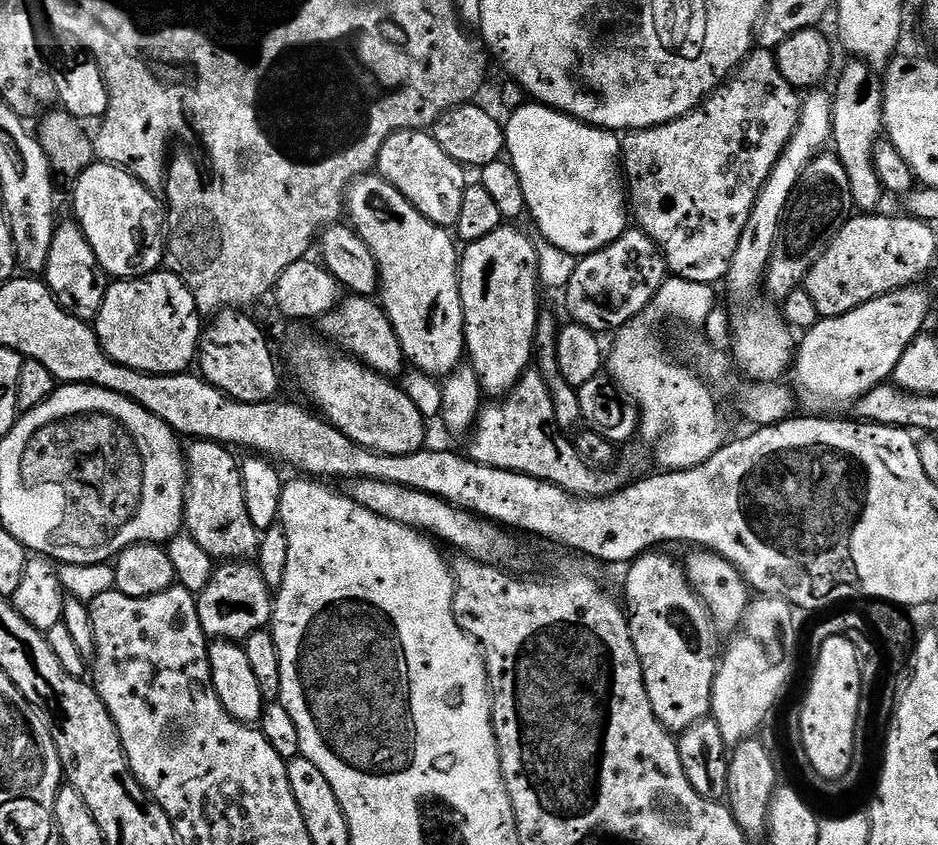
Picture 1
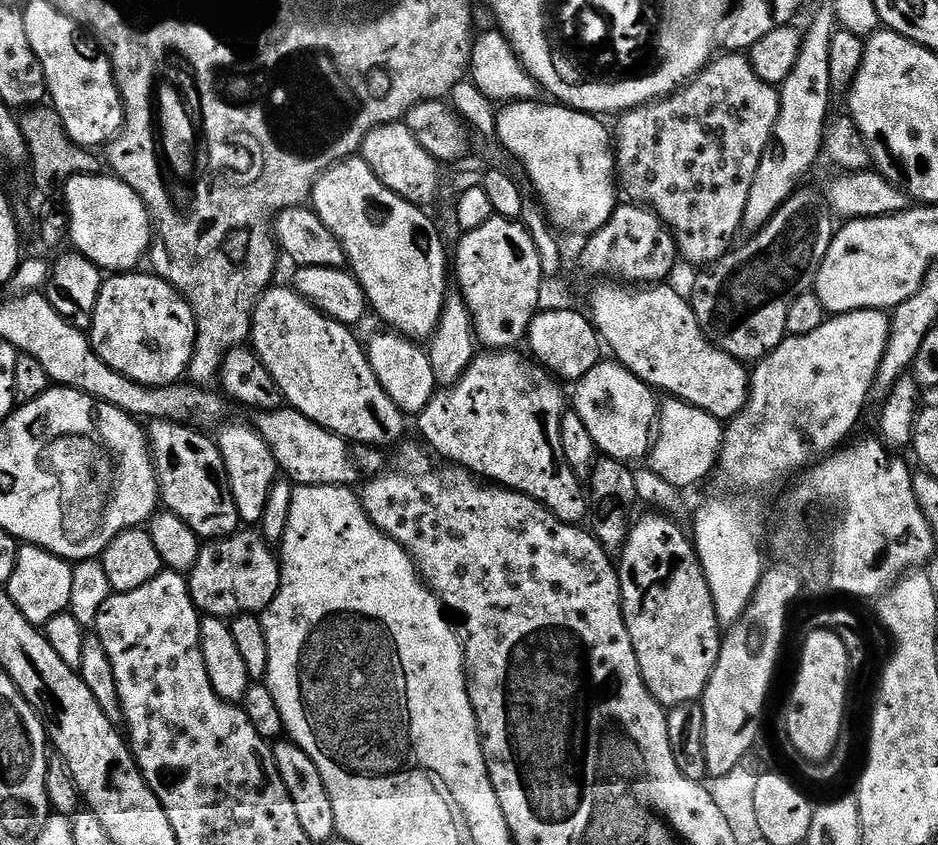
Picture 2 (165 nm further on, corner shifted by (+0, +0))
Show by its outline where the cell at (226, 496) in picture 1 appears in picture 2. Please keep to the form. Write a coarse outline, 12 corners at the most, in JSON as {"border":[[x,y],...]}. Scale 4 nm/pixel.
{"border":[[173,420],[146,428],[163,507],[197,536],[242,521],[219,443]]}

